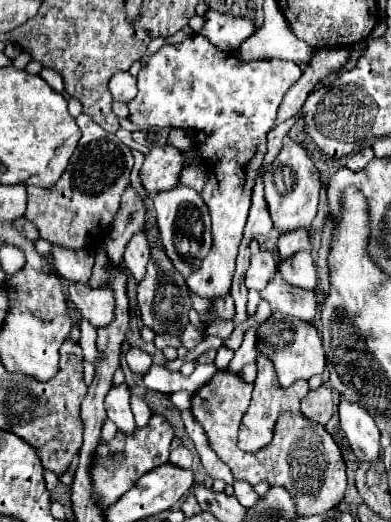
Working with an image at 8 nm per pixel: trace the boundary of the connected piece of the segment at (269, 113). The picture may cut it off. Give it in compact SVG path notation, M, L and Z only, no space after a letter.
M193 35L181 43L175 43L175 45L163 45L157 53L153 53L147 63L141 67L139 75L137 75L137 81L139 81L139 93L137 97L129 103L129 119L131 123L135 125L157 125L157 127L181 127L181 129L189 129L195 133L197 141L199 141L199 147L203 151L203 157L207 159L207 165L211 165L209 169L209 175L207 175L207 181L205 181L205 189L201 193L203 201L207 203L209 207L209 213L211 213L211 221L213 221L213 247L209 251L209 255L205 257L205 261L201 263L201 267L191 275L187 277L187 287L201 295L201 297L209 297L209 299L217 299L221 295L227 295L229 289L231 289L231 281L233 281L233 273L235 273L235 259L237 259L237 249L241 245L241 237L243 237L243 227L245 227L245 221L247 221L247 213L249 213L249 205L251 205L251 189L253 189L253 183L255 183L255 177L257 177L257 171L263 163L263 155L267 151L267 131L273 127L273 121L275 121L275 113L283 101L283 95L293 87L293 83L297 83L297 79L301 77L301 65L293 63L293 61L281 61L281 59L269 59L269 61L251 61L251 63L239 63L235 61L235 55L233 53L225 53L217 47L213 47L213 43L209 43L209 39L205 39L205 35Z

